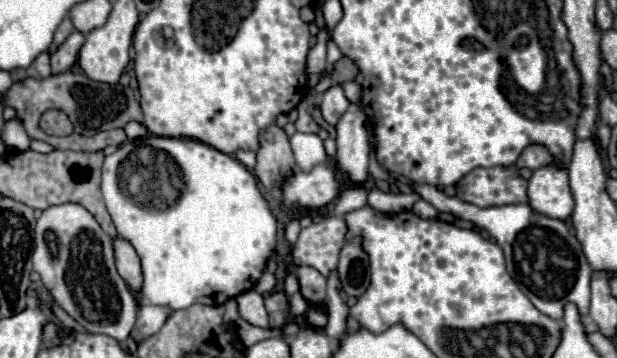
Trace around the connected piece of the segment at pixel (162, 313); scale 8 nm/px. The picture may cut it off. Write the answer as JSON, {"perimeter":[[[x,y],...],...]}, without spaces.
{"perimeter":[[[147,304],[139,310],[139,318],[137,318],[137,324],[131,332],[131,336],[139,342],[151,334],[155,334],[163,324],[165,320],[173,314],[171,308],[163,308],[163,306],[153,306],[153,304]]]}

